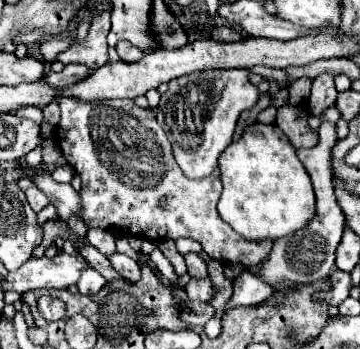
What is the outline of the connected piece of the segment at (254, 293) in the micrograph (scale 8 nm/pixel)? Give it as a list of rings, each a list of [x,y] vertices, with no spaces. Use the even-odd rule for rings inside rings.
[[[243,270],[233,280],[233,296],[225,308],[231,308],[233,304],[255,304],[271,294],[273,290],[261,280],[259,274],[253,274],[251,270]]]

